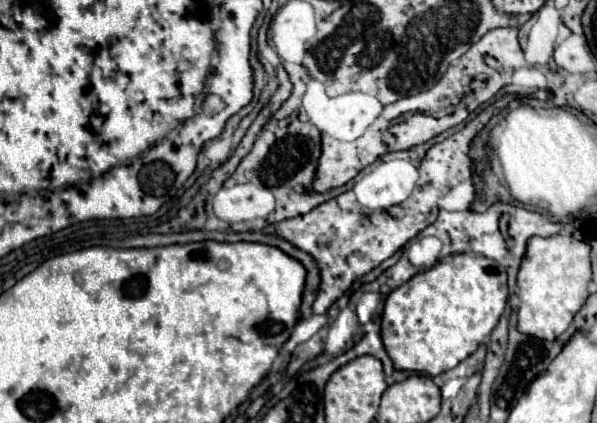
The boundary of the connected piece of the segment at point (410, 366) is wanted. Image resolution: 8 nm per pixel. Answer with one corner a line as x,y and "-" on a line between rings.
458,254
452,262
438,262
396,288
384,308
382,342
396,370
438,376
466,360
492,334
508,300
506,270
498,262

